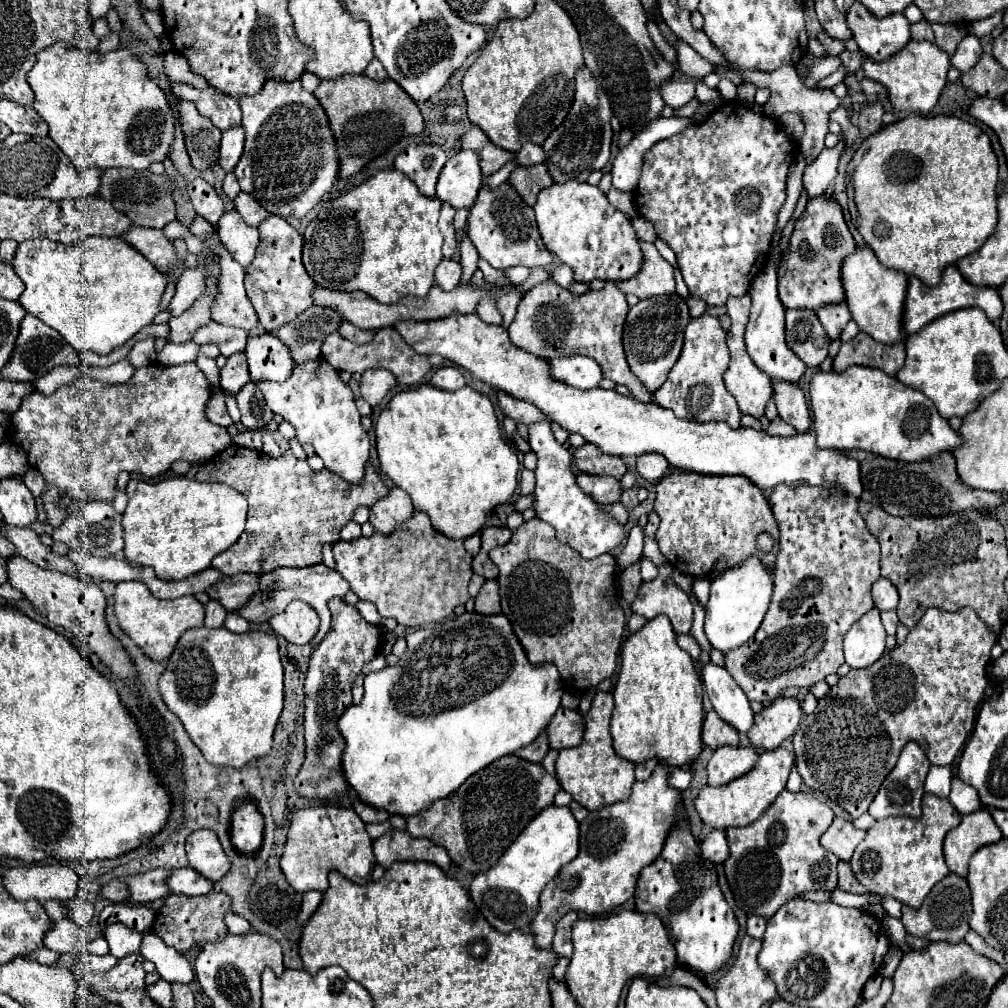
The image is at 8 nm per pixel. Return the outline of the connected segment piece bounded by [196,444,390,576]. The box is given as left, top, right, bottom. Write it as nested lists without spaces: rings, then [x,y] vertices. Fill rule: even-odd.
[[[228,446],[216,456],[216,460],[206,462],[196,474],[200,482],[220,482],[226,484],[248,500],[248,520],[246,530],[240,540],[212,560],[212,568],[226,576],[238,572],[266,574],[276,568],[300,568],[322,562],[324,544],[334,546],[340,536],[340,528],[352,520],[358,506],[372,506],[384,496],[388,496],[388,486],[368,462],[362,482],[350,484],[330,470],[312,472],[306,460],[298,460],[290,450],[280,458],[270,458],[262,452]]]

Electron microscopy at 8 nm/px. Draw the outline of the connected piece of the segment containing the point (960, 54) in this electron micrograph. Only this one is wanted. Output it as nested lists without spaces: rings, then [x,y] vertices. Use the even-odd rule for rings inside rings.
[[[968,34],[958,44],[956,54],[952,56],[952,66],[964,74],[964,72],[968,72],[970,68],[974,68],[978,64],[980,56],[982,56],[982,46],[980,46],[978,36]]]

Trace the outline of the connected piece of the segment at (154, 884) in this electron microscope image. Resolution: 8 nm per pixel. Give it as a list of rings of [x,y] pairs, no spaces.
[[[156,868],[138,876],[128,876],[124,878],[128,888],[130,888],[130,900],[136,904],[152,902],[158,898],[166,898],[170,894],[170,888],[166,886],[166,880],[170,878],[172,870],[166,868]]]

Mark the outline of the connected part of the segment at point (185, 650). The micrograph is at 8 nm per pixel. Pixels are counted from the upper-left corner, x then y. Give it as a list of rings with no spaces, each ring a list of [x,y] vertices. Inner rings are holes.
[[[202,626],[184,632],[184,636],[178,640],[158,686],[166,706],[180,718],[188,736],[210,764],[242,768],[250,760],[262,758],[272,750],[272,734],[280,718],[284,700],[282,676],[284,670],[278,654],[278,642],[272,634],[232,634],[226,628],[212,630]]]

